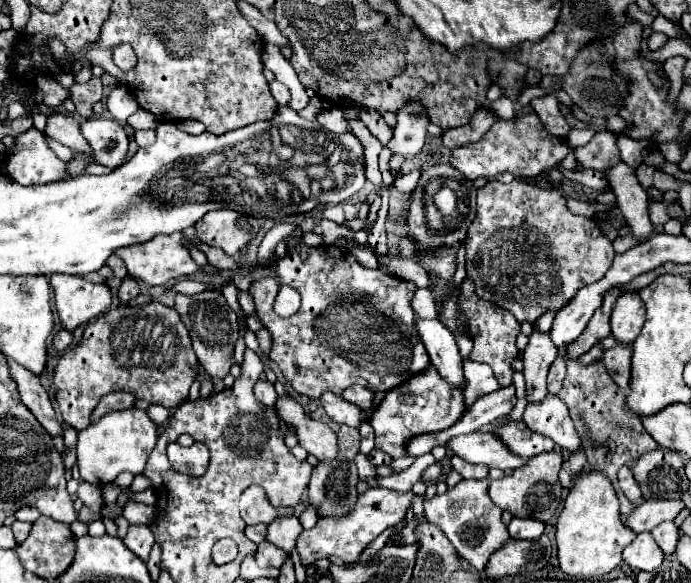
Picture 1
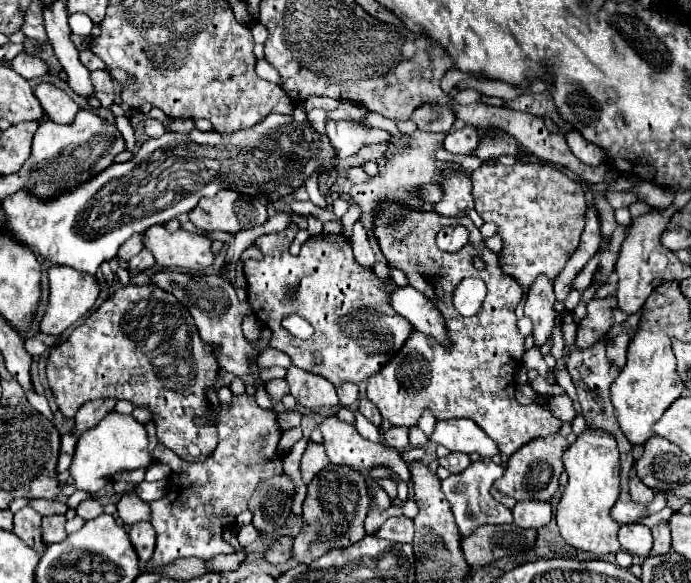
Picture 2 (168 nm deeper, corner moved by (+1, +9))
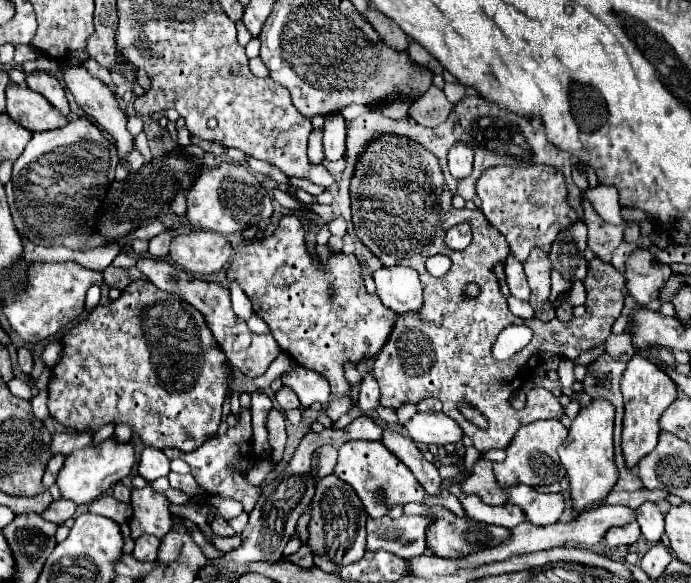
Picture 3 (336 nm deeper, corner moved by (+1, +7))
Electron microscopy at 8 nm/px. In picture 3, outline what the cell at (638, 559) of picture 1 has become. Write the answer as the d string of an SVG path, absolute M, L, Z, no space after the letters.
M630 522L626 526L610 528L610 532L606 532L606 536L604 536L604 540L606 540L606 544L610 548L616 548L616 546L632 546L640 538L642 538L642 532L640 532L638 522Z

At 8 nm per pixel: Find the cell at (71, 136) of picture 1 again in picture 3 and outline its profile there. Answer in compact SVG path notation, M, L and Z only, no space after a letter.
M32 72L32 74L28 74L26 84L34 92L42 94L58 112L62 112L62 116L70 114L70 104L68 104L64 86L56 80L56 76L52 76L48 72Z

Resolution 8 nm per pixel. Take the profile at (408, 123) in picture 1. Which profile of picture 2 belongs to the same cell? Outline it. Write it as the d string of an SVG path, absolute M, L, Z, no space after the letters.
M326 122L326 136L336 150L338 160L344 160L356 154L364 144L384 144L390 140L390 134L378 128L366 130L356 122Z

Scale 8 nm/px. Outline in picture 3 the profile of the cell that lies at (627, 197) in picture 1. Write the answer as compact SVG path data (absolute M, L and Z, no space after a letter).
M636 248L626 260L626 288L628 294L638 304L648 304L656 300L664 284L668 282L672 268L654 260L654 254L648 248Z

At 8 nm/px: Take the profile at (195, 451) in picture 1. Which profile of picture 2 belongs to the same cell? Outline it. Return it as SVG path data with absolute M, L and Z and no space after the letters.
M130 284L118 288L104 304L94 310L84 324L80 324L66 342L60 342L52 348L46 376L50 390L56 398L60 412L66 418L74 418L82 404L98 398L116 398L130 400L134 406L144 406L150 410L152 420L156 422L158 442L170 448L186 462L204 462L218 444L218 430L214 424L196 426L194 418L206 418L210 410L210 402L206 398L206 390L216 386L218 378L218 360L206 342L202 342L194 318L188 310L180 306L180 302L166 290L154 284Z

